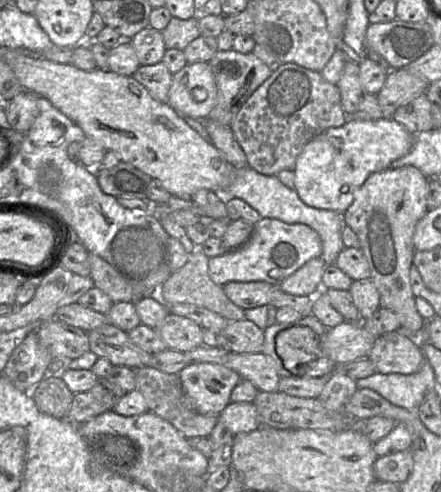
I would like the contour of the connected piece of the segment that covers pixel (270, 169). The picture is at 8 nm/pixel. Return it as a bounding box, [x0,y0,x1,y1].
[230,63,348,175]

